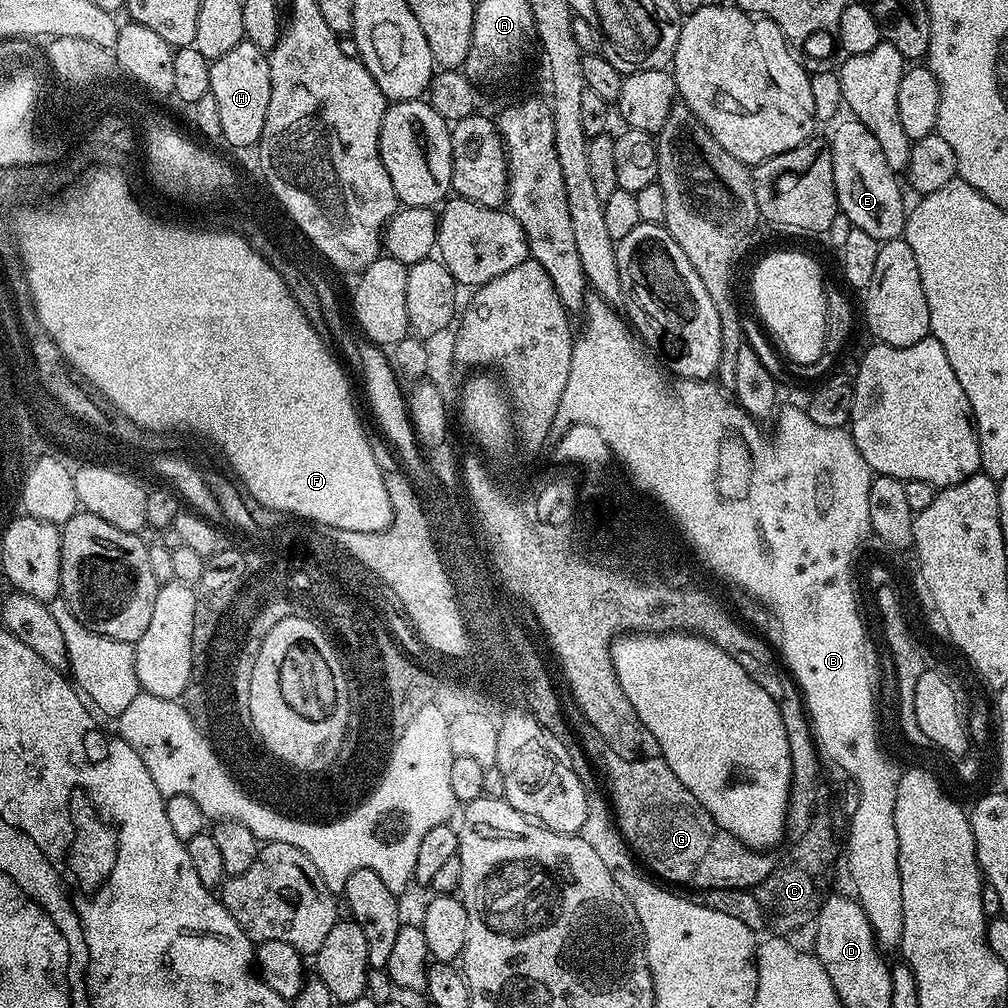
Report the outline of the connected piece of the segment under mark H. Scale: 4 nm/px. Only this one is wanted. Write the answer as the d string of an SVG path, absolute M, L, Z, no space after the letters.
M243 40L234 50L222 54L222 58L210 63L210 92L218 102L218 119L222 122L222 140L232 148L248 148L259 145L262 126L266 126L266 110L270 107L270 62L268 53L263 52L254 42Z

